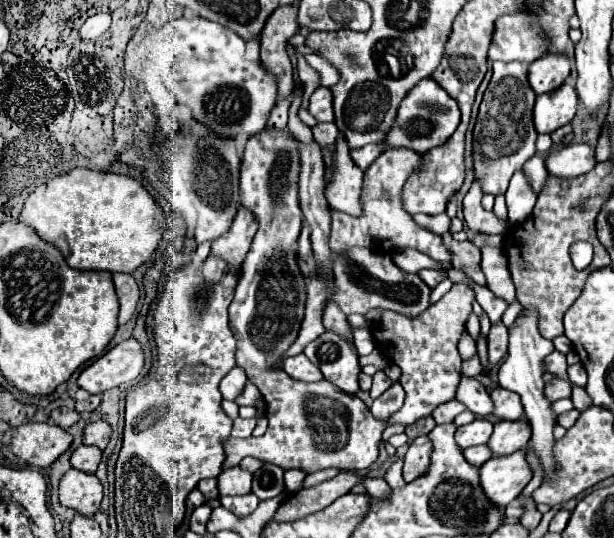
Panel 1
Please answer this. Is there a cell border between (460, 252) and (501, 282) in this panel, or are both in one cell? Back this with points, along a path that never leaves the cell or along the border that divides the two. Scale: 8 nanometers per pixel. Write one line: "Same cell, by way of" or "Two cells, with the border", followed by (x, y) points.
Two cells, with the border (480, 250), (482, 255), (481, 267), (483, 268), (483, 273), (487, 278), (487, 286)

